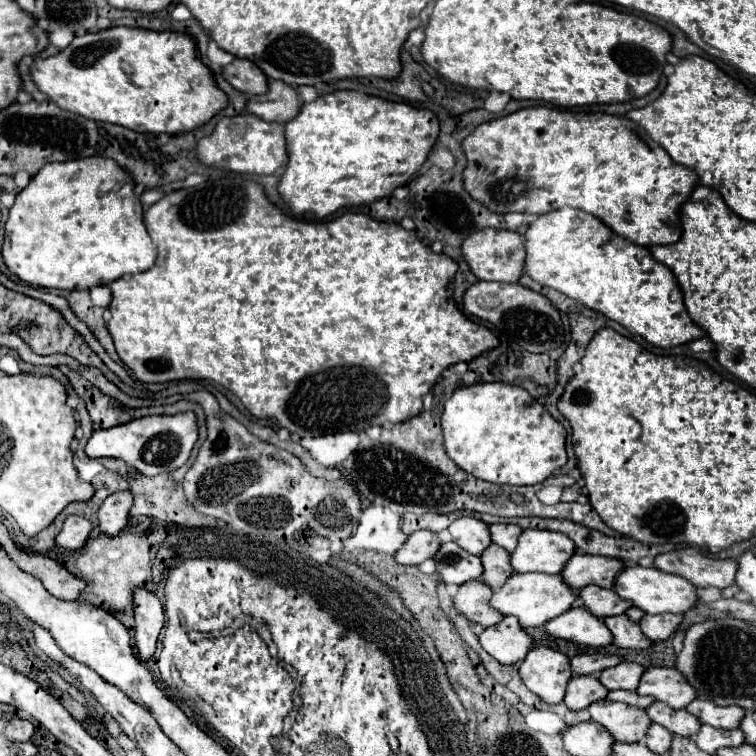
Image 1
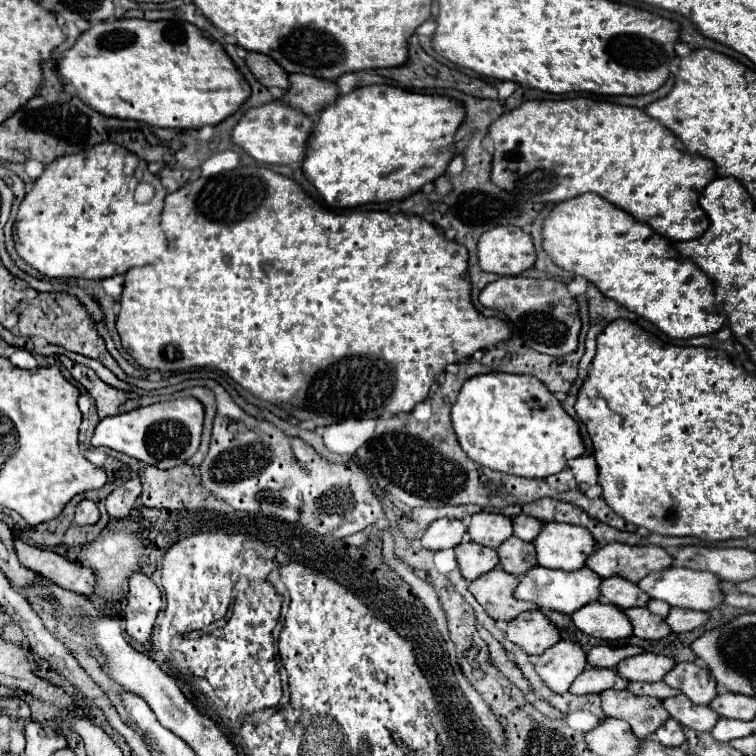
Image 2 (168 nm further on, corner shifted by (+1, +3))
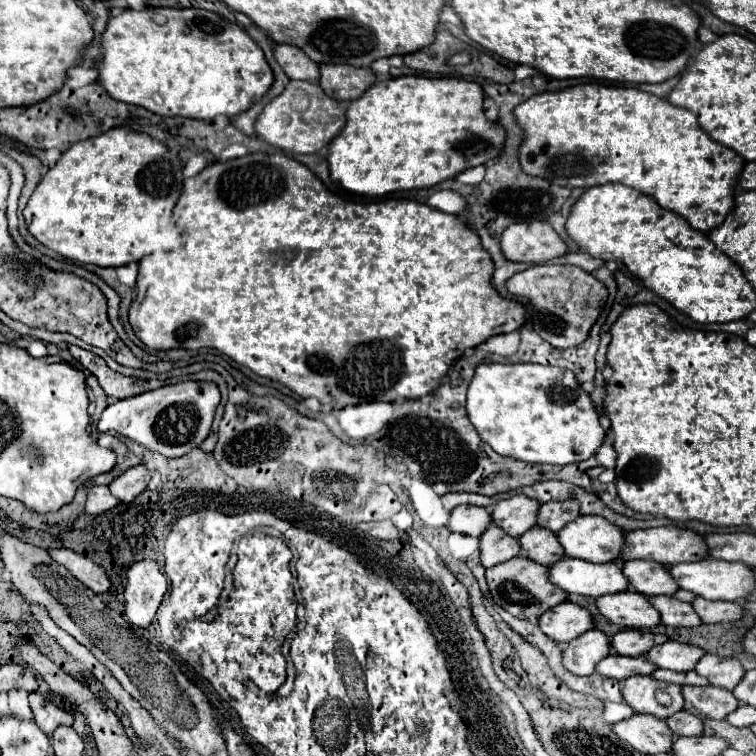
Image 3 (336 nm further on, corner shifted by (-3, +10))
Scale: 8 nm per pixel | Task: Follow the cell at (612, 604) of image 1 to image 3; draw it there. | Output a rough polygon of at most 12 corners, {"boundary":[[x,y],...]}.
{"boundary":[[628,560],[630,590],[672,596],[680,588],[660,562]]}

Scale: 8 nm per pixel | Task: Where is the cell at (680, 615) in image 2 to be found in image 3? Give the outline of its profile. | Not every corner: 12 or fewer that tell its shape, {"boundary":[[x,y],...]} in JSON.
{"boundary":[[696,598],[694,610],[704,624],[740,620],[738,602]]}

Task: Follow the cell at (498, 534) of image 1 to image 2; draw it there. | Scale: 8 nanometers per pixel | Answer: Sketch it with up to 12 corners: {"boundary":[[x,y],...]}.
{"boundary":[[528,515],[512,517],[514,537],[532,541],[542,521]]}

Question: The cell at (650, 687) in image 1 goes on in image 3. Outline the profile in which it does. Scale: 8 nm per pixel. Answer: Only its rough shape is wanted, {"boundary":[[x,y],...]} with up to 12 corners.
{"boundary":[[706,654],[696,672],[734,690],[746,670],[738,658]]}

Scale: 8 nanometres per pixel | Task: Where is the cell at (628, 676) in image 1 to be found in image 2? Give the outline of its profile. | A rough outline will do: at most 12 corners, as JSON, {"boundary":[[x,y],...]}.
{"boundary":[[640,653],[620,661],[622,679],[654,683],[676,663]]}

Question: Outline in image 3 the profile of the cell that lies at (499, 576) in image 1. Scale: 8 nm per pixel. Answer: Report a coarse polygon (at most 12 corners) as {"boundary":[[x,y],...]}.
{"boundary":[[534,526],[520,538],[522,554],[544,566],[564,556],[556,532]]}

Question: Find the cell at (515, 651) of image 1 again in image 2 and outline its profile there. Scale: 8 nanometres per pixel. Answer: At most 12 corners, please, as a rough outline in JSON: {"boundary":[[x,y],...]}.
{"boundary":[[540,611],[508,623],[506,639],[528,655],[540,655],[560,633]]}

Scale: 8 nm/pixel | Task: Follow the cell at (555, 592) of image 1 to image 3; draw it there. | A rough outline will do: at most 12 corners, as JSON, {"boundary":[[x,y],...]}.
{"boundary":[[562,558],[550,578],[596,598],[628,588],[622,564]]}

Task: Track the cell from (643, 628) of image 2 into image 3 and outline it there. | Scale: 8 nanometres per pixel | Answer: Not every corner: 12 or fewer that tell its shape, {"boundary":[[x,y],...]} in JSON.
{"boundary":[[672,596],[650,602],[660,610],[662,624],[700,626],[700,616],[690,602]]}

